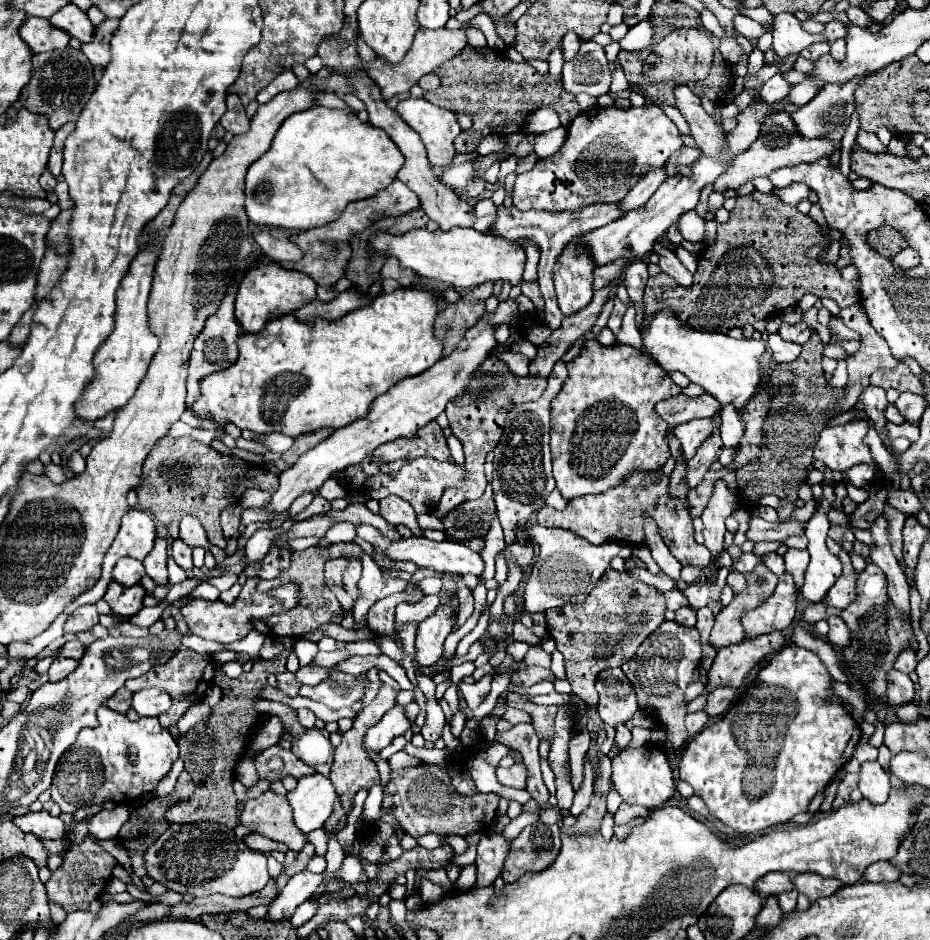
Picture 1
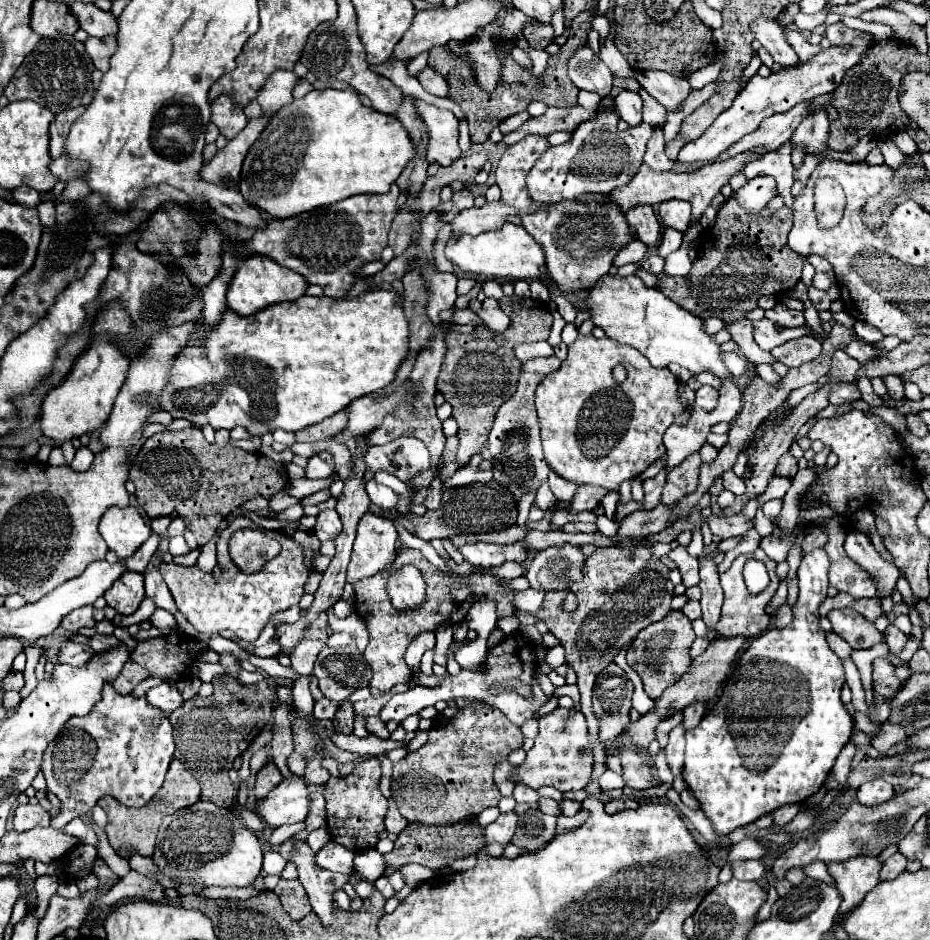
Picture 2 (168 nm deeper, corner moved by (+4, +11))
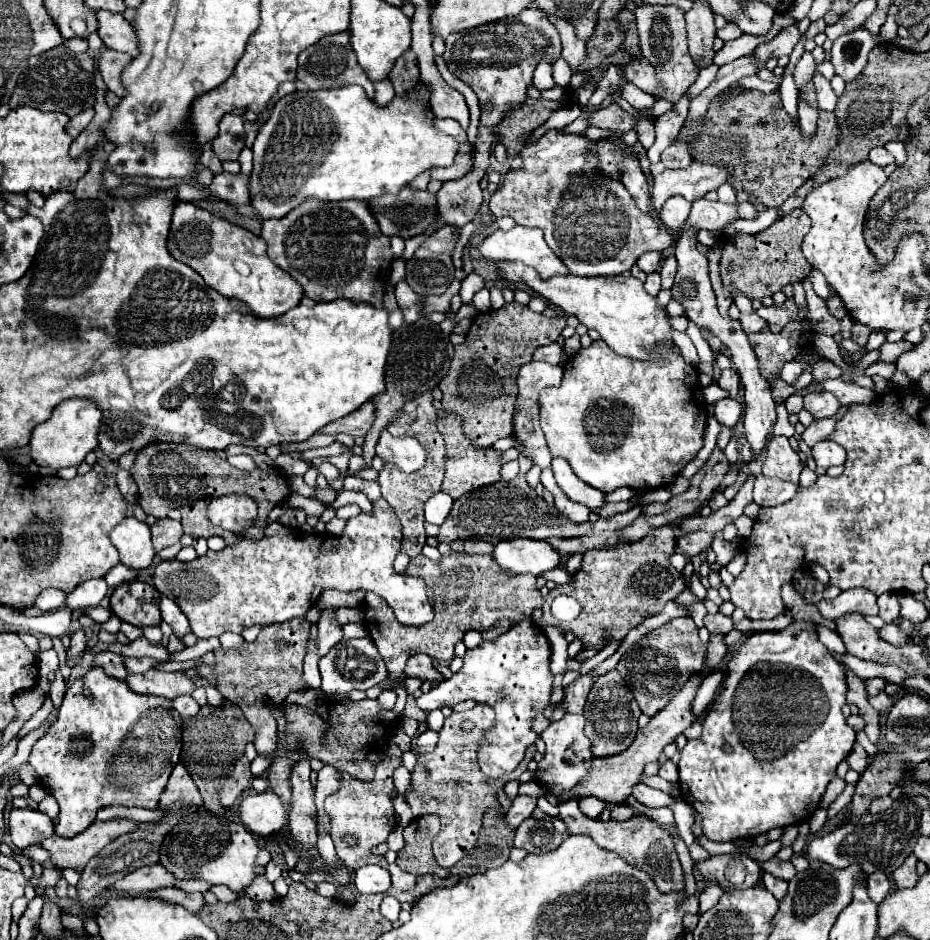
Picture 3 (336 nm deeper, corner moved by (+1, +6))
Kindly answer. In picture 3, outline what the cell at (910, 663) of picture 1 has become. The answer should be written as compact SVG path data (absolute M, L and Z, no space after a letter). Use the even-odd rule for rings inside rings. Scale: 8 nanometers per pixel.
M886 624L886 628L880 628L878 634L882 640L886 640L894 646L906 646L910 642L908 638L902 638L902 630L898 630L898 626L894 626L894 624Z

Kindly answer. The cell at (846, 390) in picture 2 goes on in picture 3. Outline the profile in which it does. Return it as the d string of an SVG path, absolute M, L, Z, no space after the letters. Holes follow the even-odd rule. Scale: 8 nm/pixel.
M818 392L804 396L804 408L812 412L816 418L828 418L840 410L840 402L830 392Z

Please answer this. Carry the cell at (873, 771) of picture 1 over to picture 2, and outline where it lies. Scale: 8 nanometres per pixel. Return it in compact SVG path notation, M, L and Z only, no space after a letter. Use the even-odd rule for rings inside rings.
M873 779L869 783L863 783L857 791L857 799L865 807L875 807L879 803L885 803L893 797L895 787L883 779Z

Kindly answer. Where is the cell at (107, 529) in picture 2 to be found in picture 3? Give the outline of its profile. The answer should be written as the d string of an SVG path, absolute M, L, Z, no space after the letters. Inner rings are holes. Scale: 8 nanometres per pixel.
M134 516L124 518L112 532L110 540L116 546L120 562L128 568L140 570L152 564L154 550L150 542L150 528L148 524L136 520Z

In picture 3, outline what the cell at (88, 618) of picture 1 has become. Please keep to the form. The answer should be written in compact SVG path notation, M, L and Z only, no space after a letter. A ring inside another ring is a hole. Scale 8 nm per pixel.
M78 628L78 630L70 636L70 650L68 650L68 654L78 656L78 654L82 654L84 650L86 650L86 636L84 636L84 630Z

